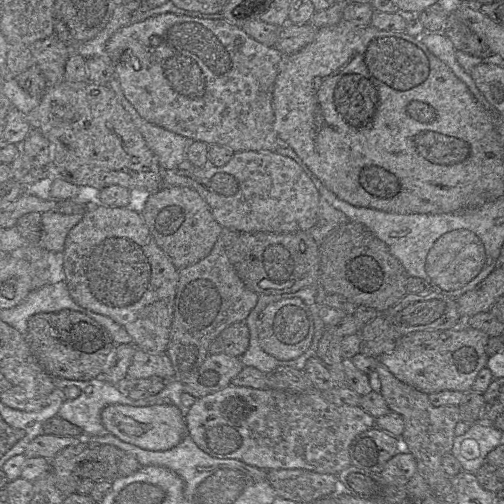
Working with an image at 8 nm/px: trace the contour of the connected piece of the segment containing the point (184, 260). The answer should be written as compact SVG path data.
M162 186L150 193L141 216L151 232L156 244L166 253L178 269L191 266L205 258L214 245L221 241L223 228L212 215L207 202L195 190L181 186Z

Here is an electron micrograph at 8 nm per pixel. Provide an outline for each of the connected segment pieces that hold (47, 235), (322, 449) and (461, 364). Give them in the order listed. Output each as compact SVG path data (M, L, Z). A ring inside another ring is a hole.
M41 213L43 233L39 245L49 252L63 252L68 233L83 218L82 213Z
M229 385L217 392L196 399L185 409L186 435L215 458L237 459L265 469L305 469L322 474L338 475L351 465L350 445L361 433L375 426L376 419L360 406L338 406L327 401L322 392L294 394L282 390L255 389Z
M465 324L446 330L417 331L402 336L396 348L381 356L379 362L400 381L426 394L442 391L469 393L478 373L487 365L488 339L483 331Z

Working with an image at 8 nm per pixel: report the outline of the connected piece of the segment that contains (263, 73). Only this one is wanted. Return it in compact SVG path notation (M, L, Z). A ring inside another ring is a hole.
M163 13L149 17L143 21L132 23L117 30L107 41L106 51L114 66L114 78L117 78L127 101L134 107L136 112L146 121L162 127L166 130L179 134L192 141L204 142L207 145L219 145L229 148L234 153L243 151L270 151L276 152L277 148L284 145L274 129L274 112L272 107L272 95L275 80L281 70L284 58L275 47L256 41L243 29L225 19L212 20L197 17ZM130 51L129 59L123 62L121 55Z

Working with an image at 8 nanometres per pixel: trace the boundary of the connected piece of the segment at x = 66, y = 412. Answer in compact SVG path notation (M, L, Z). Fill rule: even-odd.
M102 376L94 378L90 381L77 381L64 378L53 378L54 388L65 389L67 387L78 387L80 395L73 400L66 400L61 405L57 416L67 420L68 422L79 426L83 430L83 434L87 436L103 436L108 433L101 421L101 412L103 409L111 404L123 404L134 407L147 407L156 403L155 396L148 395L142 400L131 400L127 395L123 395L117 385L111 384L106 381Z

